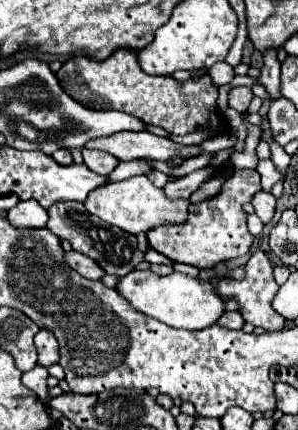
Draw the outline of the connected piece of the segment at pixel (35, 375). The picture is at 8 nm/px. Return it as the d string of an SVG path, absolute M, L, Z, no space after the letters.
M37 364L32 370L23 373L21 381L23 385L31 389L43 403L49 403L51 396L48 393L48 379L49 373L47 369Z

